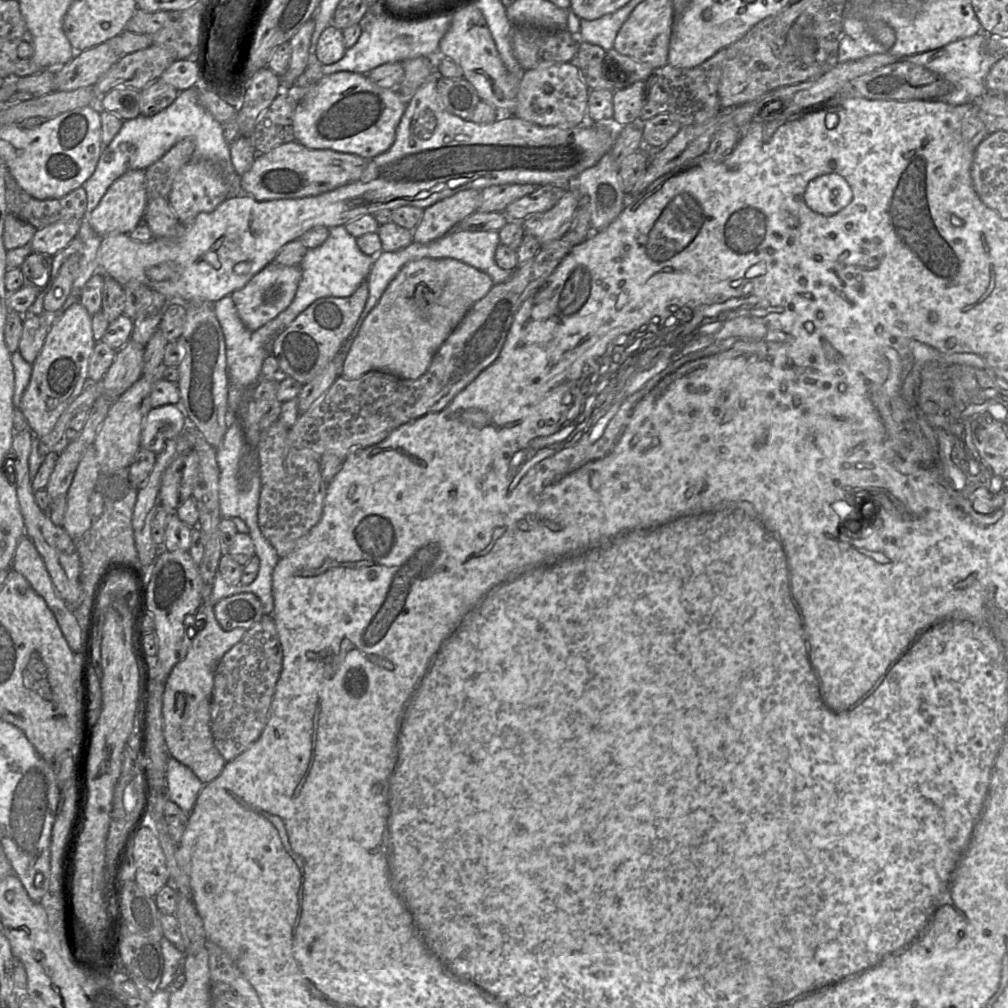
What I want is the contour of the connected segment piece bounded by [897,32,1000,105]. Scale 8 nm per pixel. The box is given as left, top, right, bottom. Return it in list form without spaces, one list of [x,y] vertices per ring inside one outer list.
[[[980,32],[971,37],[951,42],[935,50],[901,57],[897,61],[908,61],[943,76],[948,81],[951,90],[945,96],[937,98],[937,100],[951,105],[972,105],[975,99],[986,92],[986,88],[984,88],[986,76],[1000,57],[986,51],[986,42],[987,34]]]

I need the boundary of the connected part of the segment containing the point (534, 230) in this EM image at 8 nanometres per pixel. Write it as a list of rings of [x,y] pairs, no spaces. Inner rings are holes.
[[[567,190],[551,209],[530,215],[520,223],[526,234],[534,236],[544,245],[569,232],[578,206],[578,199]]]

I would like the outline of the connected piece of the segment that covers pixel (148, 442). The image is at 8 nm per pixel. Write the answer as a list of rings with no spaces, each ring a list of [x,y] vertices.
[[[168,404],[152,408],[141,431],[140,449],[158,455],[164,451],[167,442],[177,437],[184,427],[185,414],[180,406]]]

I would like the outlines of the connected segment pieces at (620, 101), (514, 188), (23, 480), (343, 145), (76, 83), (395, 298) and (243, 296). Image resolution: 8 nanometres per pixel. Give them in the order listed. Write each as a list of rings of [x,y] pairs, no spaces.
[[[635,82],[613,94],[613,119],[619,126],[636,123],[645,102],[645,83]]]
[[[503,184],[484,188],[478,211],[503,212],[509,204],[534,192],[539,186],[542,185]]]
[[[30,429],[14,432],[11,452],[5,458],[5,467],[14,462],[15,480],[14,484],[17,490],[17,498],[21,513],[24,519],[25,533],[32,540],[37,551],[41,555],[48,573],[52,579],[54,587],[59,596],[72,609],[81,603],[82,588],[80,583],[80,557],[76,548],[75,541],[61,527],[54,524],[47,512],[39,508],[32,489],[32,479],[29,474],[29,456],[31,452],[33,432]]]
[[[349,71],[328,74],[310,87],[296,107],[295,141],[310,149],[330,149],[371,160],[393,145],[406,105],[407,100],[395,89],[377,86],[366,74]]]
[[[106,42],[77,52],[67,64],[55,69],[56,91],[94,86],[119,59]]]
[[[422,258],[405,264],[360,327],[342,363],[341,377],[358,379],[370,371],[416,380],[469,309],[493,287],[486,273],[451,258]]]
[[[271,262],[241,289],[230,296],[244,325],[254,331],[276,318],[293,301],[302,278],[300,265],[285,266]]]

